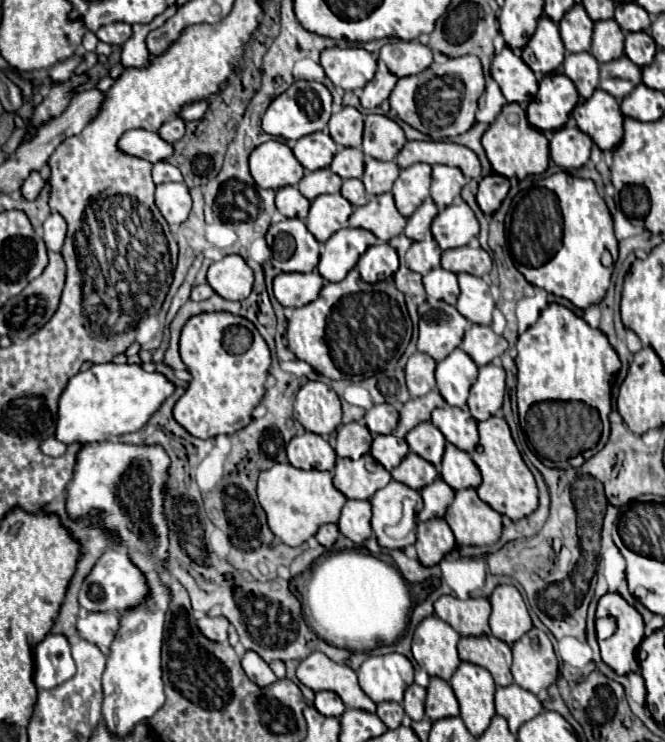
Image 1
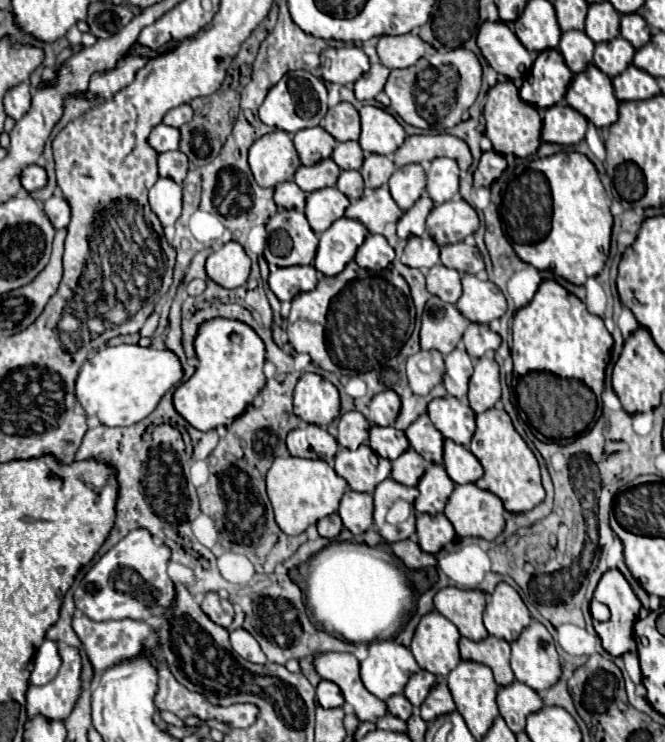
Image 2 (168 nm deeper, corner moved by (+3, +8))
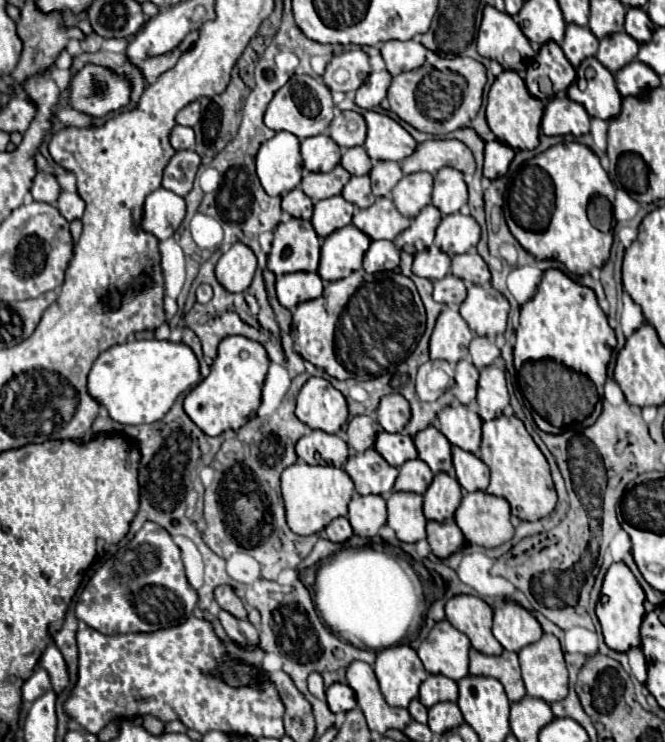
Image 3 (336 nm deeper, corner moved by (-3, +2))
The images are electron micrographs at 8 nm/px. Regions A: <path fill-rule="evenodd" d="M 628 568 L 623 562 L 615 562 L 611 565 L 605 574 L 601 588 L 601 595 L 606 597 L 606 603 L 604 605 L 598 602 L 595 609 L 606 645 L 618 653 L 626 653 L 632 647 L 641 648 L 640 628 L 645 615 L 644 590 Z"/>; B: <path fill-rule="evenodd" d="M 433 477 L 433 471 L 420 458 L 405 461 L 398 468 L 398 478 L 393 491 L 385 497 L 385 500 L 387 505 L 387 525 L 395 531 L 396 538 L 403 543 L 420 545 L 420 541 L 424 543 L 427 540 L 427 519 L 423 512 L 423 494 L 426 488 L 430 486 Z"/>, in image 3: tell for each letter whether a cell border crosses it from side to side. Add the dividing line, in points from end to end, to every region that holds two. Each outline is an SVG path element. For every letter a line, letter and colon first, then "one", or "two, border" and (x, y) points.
A: one
B: two, border (393, 490), (404, 490), (422, 494)

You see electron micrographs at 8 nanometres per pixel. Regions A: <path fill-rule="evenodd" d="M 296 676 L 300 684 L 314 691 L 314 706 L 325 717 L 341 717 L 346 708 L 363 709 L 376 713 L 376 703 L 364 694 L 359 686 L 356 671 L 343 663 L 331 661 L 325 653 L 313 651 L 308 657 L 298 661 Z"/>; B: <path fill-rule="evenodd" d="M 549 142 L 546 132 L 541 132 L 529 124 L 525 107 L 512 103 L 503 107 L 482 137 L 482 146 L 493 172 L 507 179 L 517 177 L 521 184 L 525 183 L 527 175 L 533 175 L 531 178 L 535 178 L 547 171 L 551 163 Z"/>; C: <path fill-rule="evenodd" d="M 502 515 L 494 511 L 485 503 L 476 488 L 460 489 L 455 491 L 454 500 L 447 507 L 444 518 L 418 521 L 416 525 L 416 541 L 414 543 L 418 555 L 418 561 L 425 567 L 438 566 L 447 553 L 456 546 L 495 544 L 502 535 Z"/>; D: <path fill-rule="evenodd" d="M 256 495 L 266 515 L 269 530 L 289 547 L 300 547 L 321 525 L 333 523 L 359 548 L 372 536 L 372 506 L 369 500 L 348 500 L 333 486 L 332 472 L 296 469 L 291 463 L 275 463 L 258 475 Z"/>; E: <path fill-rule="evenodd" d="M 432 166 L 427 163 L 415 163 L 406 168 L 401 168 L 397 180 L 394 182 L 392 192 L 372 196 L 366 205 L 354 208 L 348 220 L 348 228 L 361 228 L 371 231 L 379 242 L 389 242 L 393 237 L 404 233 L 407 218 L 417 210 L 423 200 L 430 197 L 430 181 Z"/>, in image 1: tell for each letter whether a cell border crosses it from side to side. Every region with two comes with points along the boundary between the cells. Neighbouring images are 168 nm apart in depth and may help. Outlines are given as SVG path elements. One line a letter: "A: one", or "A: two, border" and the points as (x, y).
A: two, border (314, 692), (323, 689), (332, 690), (346, 707)
B: one
C: two, border (444, 518), (453, 534), (456, 545)
D: two, border (347, 499), (340, 510), (338, 521), (335, 523)
E: two, border (392, 192), (396, 208), (406, 218)

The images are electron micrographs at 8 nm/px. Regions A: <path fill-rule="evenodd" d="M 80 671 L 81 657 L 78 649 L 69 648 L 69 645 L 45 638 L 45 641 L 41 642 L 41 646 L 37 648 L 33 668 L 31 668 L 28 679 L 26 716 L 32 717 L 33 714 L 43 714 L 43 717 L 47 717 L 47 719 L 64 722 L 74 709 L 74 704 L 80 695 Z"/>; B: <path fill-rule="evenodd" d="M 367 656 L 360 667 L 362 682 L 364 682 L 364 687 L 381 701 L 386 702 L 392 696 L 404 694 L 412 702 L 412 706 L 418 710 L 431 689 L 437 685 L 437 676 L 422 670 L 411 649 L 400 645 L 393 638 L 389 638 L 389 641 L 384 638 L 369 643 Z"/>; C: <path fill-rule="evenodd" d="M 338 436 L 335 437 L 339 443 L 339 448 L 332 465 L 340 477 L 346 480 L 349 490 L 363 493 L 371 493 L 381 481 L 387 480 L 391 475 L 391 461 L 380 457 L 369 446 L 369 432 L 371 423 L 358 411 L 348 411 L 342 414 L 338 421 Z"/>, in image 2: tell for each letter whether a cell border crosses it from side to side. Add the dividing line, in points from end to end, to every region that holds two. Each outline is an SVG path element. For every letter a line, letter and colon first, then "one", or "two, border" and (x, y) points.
A: two, border (58, 643), (56, 646), (60, 664), (56, 674), (44, 684), (32, 684), (29, 686)
B: two, border (420, 669), (407, 680), (403, 693)
C: two, border (368, 442), (362, 442), (355, 449), (339, 446)

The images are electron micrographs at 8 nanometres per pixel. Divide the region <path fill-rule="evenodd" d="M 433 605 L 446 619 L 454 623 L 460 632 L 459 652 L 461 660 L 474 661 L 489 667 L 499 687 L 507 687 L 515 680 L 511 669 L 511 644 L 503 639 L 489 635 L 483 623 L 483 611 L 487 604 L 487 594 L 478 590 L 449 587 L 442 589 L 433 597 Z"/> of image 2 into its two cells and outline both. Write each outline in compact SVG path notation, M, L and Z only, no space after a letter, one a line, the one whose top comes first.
M447 586L433 598L435 610L456 625L461 637L472 641L483 641L489 637L483 623L487 594L478 590Z
M489 635L483 641L461 637L459 641L461 660L474 661L489 667L499 687L507 687L515 680L511 669L511 644Z

